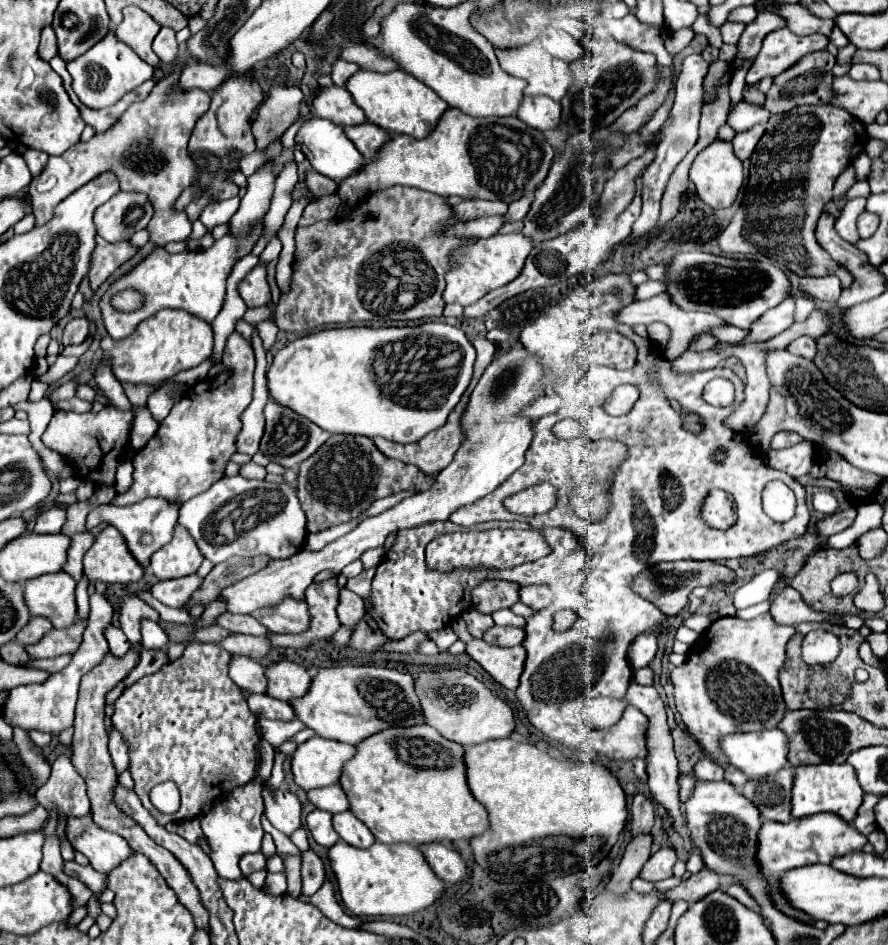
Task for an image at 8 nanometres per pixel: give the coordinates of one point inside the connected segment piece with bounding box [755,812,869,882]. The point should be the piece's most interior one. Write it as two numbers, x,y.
817,840

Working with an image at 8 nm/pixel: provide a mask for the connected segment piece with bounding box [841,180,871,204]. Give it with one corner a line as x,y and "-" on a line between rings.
867,180
865,182
857,182
857,184
853,184
851,186
851,190
847,192
847,198
845,200
841,200
841,204
845,204
847,200
851,200
851,198
855,198
855,196
869,196
871,192
869,192
869,184
867,184

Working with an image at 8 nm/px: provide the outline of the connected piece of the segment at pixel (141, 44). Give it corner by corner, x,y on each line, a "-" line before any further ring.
127,6
123,8
123,22
117,26
115,36
131,46
147,64
157,66
159,58
151,50
151,42
159,32
159,24
141,8
137,6

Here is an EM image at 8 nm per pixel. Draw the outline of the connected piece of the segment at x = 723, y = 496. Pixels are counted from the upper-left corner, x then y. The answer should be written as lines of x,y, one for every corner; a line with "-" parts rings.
713,490
707,496
707,502
703,506
703,518
707,520
707,526
727,530
731,524
735,524
735,504
731,500
731,494
723,490

